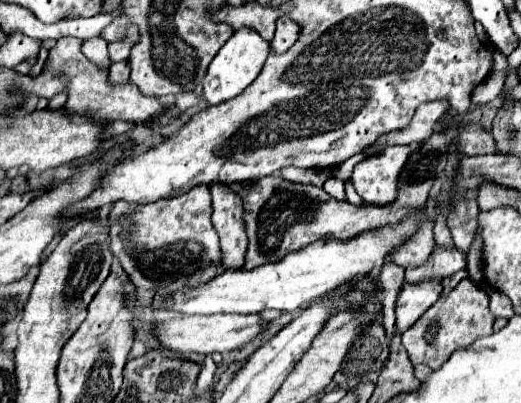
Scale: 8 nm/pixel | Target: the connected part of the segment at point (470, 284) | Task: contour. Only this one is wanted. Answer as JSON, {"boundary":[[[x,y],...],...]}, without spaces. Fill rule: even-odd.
{"boundary":[[[464,279],[446,297],[440,297],[410,329],[402,333],[402,343],[414,365],[426,363],[430,369],[438,369],[456,349],[468,347],[484,335],[492,335],[494,319],[496,317],[488,309],[488,293],[474,281]]]}

